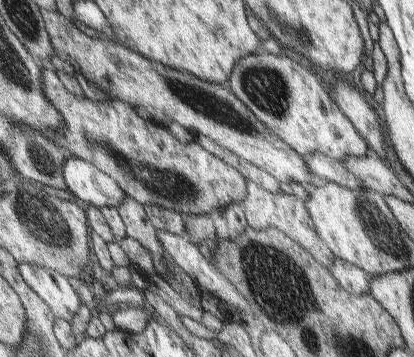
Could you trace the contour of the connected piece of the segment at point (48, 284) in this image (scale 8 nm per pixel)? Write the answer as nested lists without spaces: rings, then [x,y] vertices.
[[[18,263],[20,277],[50,307],[54,317],[71,323],[79,310],[80,297],[67,275],[49,267]]]

